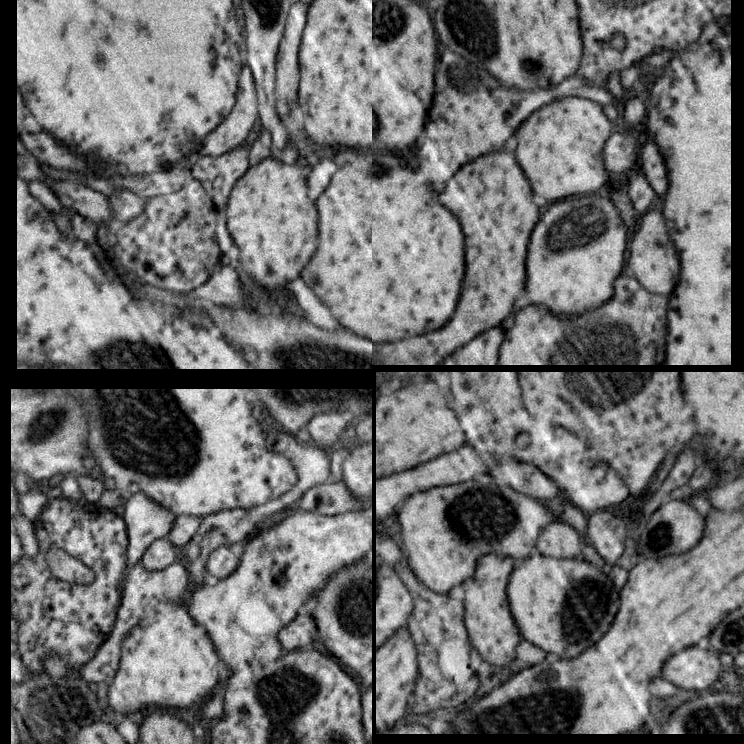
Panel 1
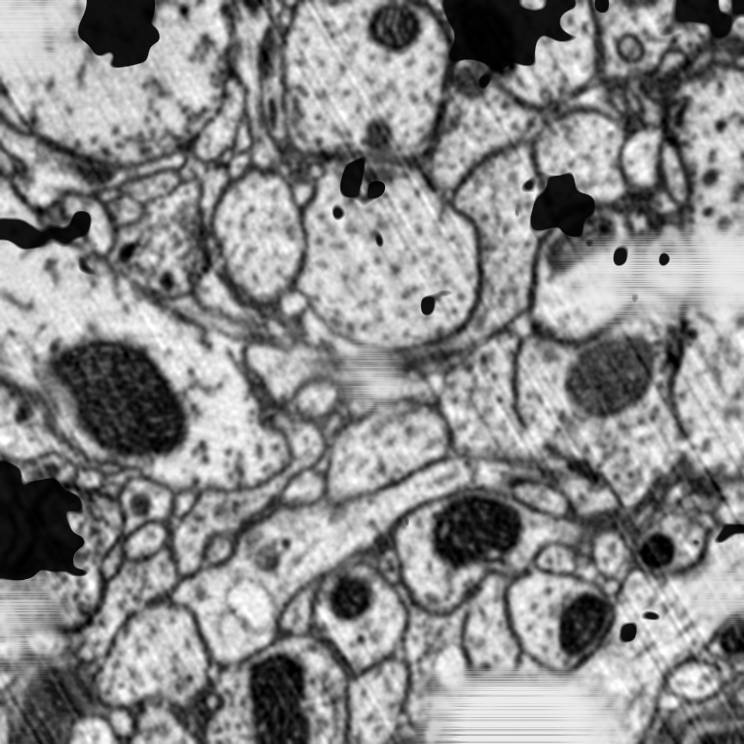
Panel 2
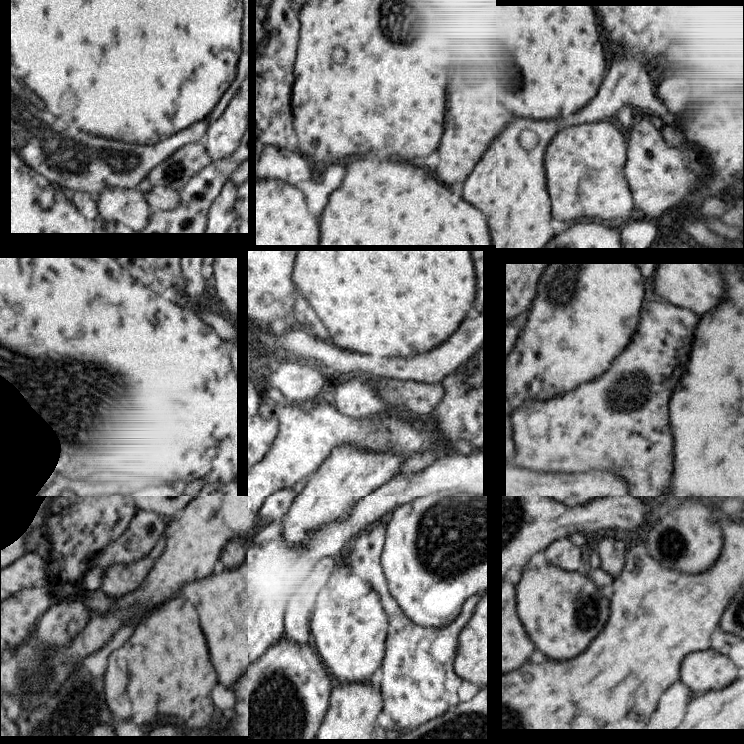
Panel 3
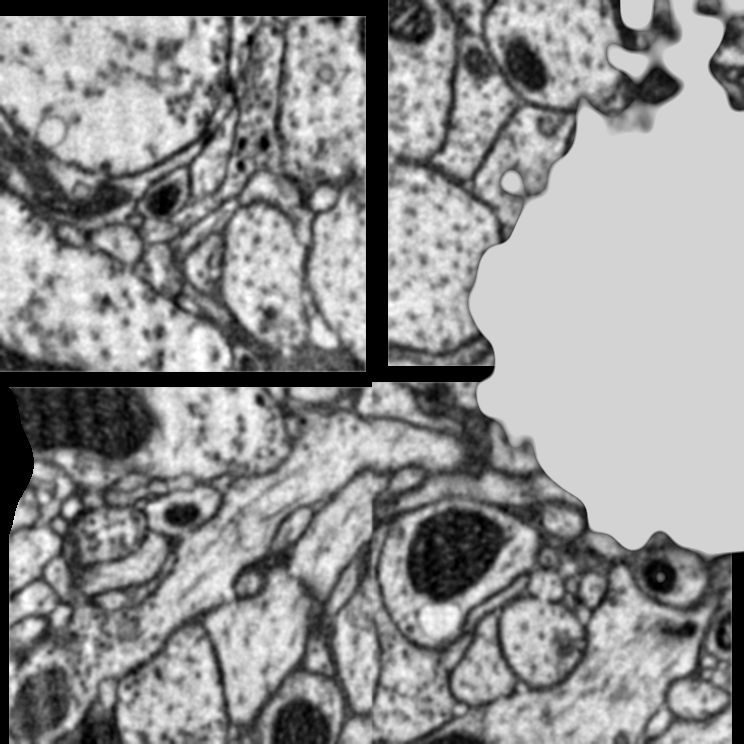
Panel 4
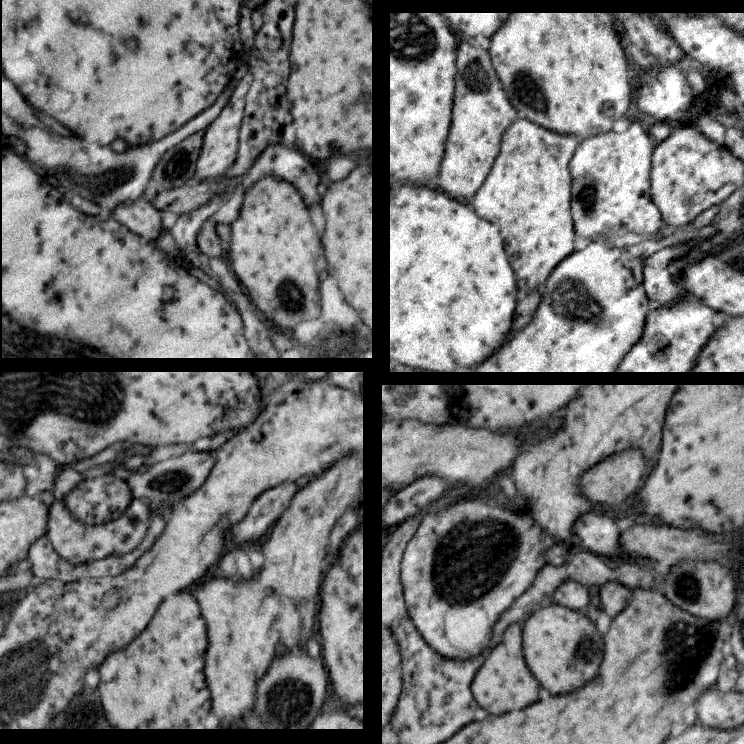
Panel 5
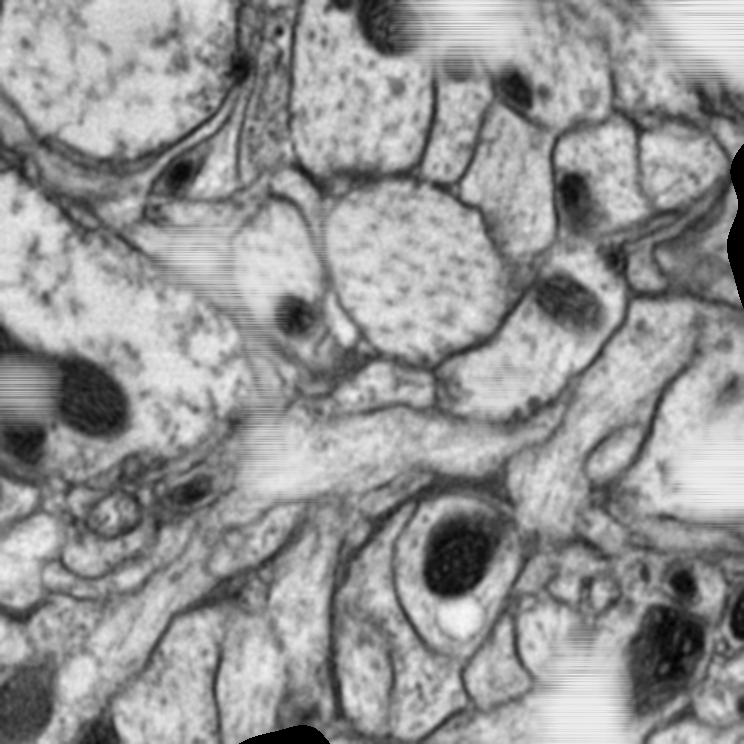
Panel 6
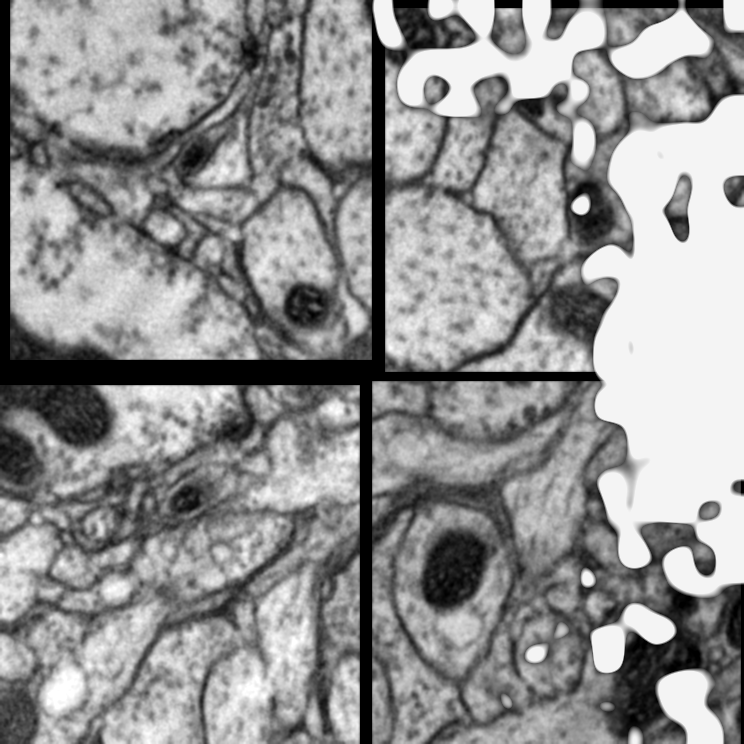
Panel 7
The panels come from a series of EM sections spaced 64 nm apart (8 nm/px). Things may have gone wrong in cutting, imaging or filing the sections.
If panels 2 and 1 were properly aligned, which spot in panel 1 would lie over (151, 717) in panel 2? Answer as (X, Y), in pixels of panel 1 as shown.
(162, 734)

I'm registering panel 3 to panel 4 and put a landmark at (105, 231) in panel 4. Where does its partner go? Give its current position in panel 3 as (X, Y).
(123, 200)

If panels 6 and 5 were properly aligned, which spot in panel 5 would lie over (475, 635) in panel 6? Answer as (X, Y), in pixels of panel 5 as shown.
(484, 647)

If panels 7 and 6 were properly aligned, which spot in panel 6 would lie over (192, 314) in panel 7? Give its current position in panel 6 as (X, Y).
(182, 327)

